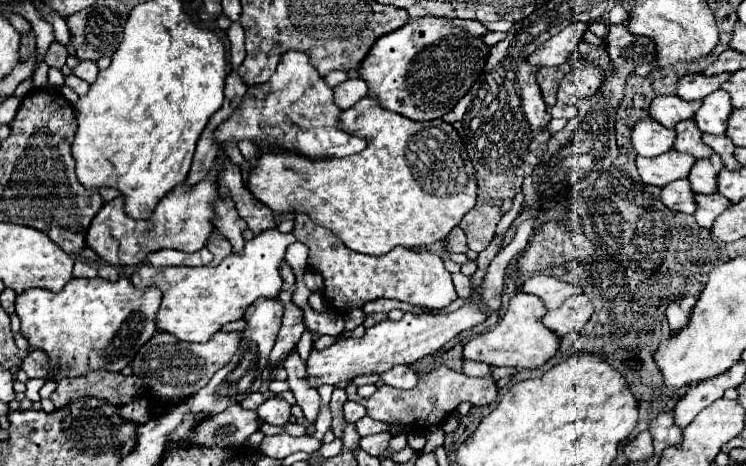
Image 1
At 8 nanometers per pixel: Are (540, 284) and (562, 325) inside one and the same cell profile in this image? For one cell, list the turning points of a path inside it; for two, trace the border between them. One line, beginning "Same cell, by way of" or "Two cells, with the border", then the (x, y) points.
Two cells, with the border (548, 310), (558, 309), (559, 307), (561, 307), (563, 303), (565, 303), (567, 299), (570, 299), (571, 297), (574, 297), (575, 295), (584, 292)

